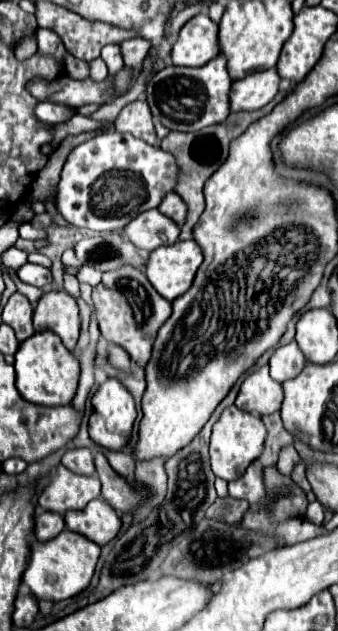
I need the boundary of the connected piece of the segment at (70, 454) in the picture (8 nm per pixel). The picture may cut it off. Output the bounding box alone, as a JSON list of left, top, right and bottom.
[62,448,94,474]

